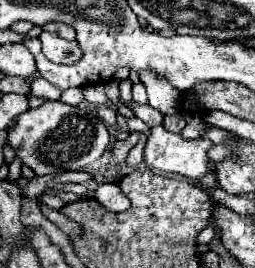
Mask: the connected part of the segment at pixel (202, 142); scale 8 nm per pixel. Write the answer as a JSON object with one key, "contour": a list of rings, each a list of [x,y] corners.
{"contour":[[[155,126],[155,128],[151,128],[151,134],[147,138],[143,158],[145,158],[145,164],[149,170],[167,172],[167,174],[181,174],[191,180],[201,180],[203,176],[215,172],[215,162],[209,160],[211,146],[213,146],[213,142],[209,142],[207,138],[185,140],[185,138],[181,138],[181,134],[171,134],[163,126]]]}

